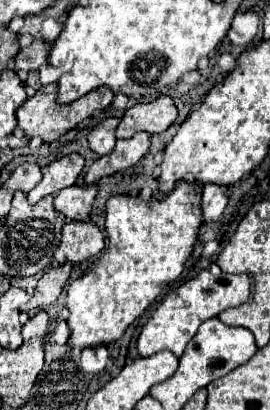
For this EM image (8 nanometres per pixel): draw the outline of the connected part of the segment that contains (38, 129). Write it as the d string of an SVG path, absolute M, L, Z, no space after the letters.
M46 85L42 89L38 89L34 97L30 97L28 101L24 101L24 105L16 111L18 129L22 129L26 137L40 137L44 143L52 143L60 135L64 135L66 131L74 129L84 119L88 119L96 109L106 109L112 103L112 99L114 99L114 93L108 87L98 87L98 89L90 91L88 95L72 101L72 103L60 105L56 101L56 85Z

